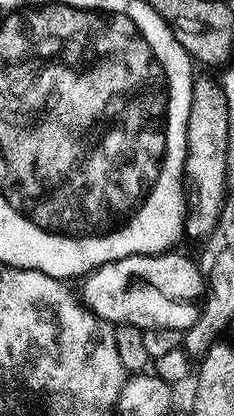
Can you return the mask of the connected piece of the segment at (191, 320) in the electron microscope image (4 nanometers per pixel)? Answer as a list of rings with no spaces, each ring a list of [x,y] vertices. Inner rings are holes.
[[[175,252],[136,254],[103,264],[99,269],[92,270],[80,279],[80,301],[85,309],[90,310],[97,318],[117,326],[139,326],[142,330],[147,328],[175,328],[182,332],[188,330],[197,320],[199,303],[206,291],[206,282],[196,261],[191,262],[183,255],[173,253]]]

